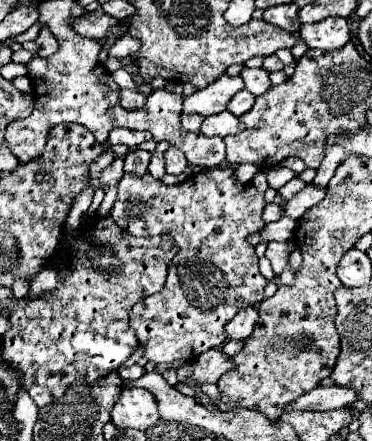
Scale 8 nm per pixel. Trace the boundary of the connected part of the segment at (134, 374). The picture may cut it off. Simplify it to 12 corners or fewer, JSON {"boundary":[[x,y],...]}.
{"boundary":[[139,364],[119,370],[123,380],[141,378],[145,374],[145,368]]}

